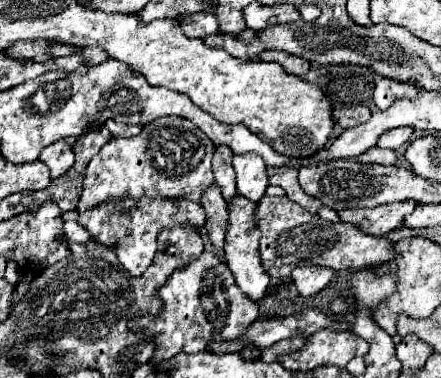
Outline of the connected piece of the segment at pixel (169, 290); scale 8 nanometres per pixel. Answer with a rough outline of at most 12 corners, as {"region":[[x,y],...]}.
{"region":[[213,254],[159,288],[163,312],[135,318],[153,360],[239,338],[259,308]]}

